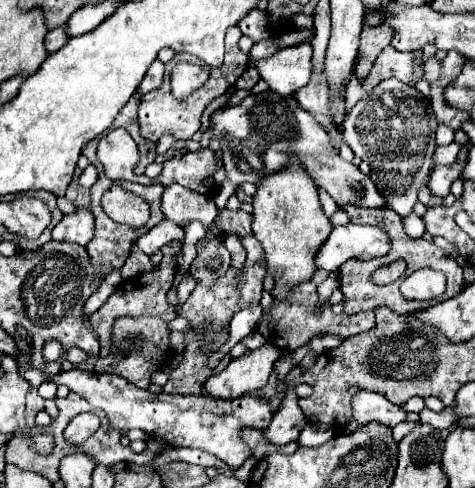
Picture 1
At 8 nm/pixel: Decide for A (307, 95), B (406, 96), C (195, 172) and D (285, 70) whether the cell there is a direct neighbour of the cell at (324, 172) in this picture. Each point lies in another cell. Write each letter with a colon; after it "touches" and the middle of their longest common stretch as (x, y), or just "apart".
A: touches (302, 107)
B: touches (379, 190)
C: touches (224, 170)
D: touches (280, 93)

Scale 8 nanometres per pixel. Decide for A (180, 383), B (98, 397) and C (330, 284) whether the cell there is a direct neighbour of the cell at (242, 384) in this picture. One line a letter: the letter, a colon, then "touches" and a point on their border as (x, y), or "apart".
A: touches (215, 373)
B: touches (227, 399)
C: apart

